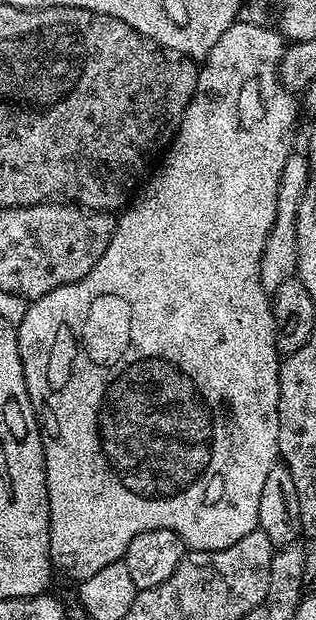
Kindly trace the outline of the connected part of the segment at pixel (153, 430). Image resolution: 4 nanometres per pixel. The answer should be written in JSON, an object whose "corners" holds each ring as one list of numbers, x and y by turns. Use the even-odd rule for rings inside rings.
{"corners":[[235,21,224,35,220,35,220,39,216,39,216,47,212,47,204,58,206,66,202,65,198,70,195,93,184,111,178,132,161,158,162,166,153,170,154,178,152,173,137,196,121,210,122,218,117,218,112,239,96,267,76,283,56,287,48,291,48,295,33,298,26,306,24,319,16,326,20,363,24,367,28,395,42,431,50,508,50,559,55,570,63,569,68,576,74,577,75,582,88,579,88,575,96,575,96,571,108,567,108,563,123,560,128,543,144,531,167,529,180,535,186,543,190,543,198,533,197,548,216,551,232,547,232,543,244,539,244,535,258,528,260,490,264,487,268,471,272,471,279,460,280,439,280,354,274,334,272,301,260,283,260,255,264,255,268,231,272,231,272,223,276,219,280,171,284,171,284,163,295,148,294,124,298,121,298,109,300,113,299,102,298,105,294,102,297,101,295,94,289,93,278,77,283,52,284,38,274,27,256,31,251,23]]}

